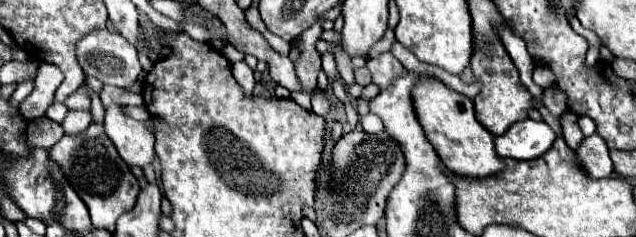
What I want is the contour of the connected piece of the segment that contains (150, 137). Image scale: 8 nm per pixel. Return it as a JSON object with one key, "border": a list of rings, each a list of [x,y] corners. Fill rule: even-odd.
{"border":[[[122,106],[106,108],[104,130],[128,166],[146,166],[154,158],[154,134],[140,120],[130,118]]]}

